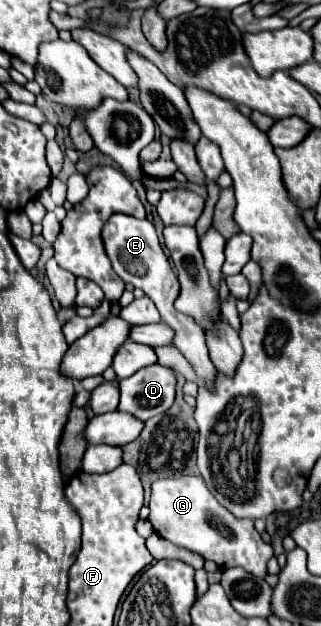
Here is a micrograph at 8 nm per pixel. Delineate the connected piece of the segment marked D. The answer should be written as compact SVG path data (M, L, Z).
M160 363L148 365L136 375L120 381L118 411L132 413L146 421L154 415L166 413L176 397L176 373Z

